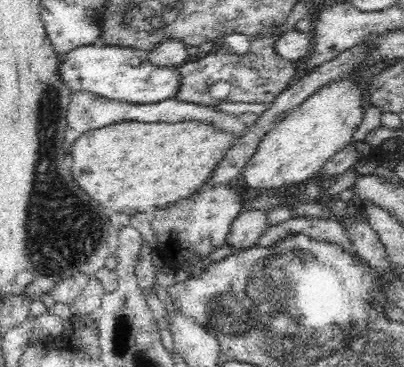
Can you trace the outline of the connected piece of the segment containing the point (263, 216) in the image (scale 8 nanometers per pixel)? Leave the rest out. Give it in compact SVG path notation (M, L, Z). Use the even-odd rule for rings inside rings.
M250 209L240 213L231 227L231 234L226 245L237 250L258 245L260 237L270 227L268 211Z

